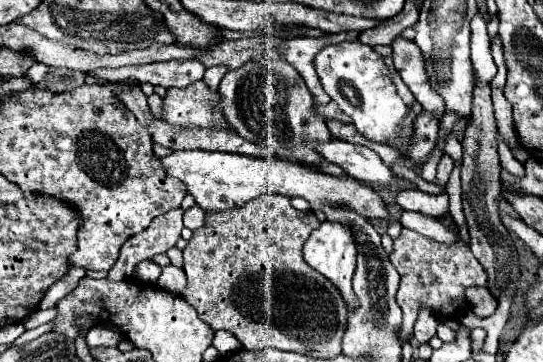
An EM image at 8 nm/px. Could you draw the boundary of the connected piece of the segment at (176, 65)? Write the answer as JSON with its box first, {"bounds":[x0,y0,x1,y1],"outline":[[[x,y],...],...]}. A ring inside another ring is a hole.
{"bounds":[88,61,204,87],"outline":[[[162,61],[162,63],[148,63],[148,65],[130,65],[108,69],[100,67],[88,71],[96,79],[104,81],[138,81],[138,83],[152,83],[162,87],[186,87],[196,81],[196,77],[204,75],[204,65],[200,61]]]}

